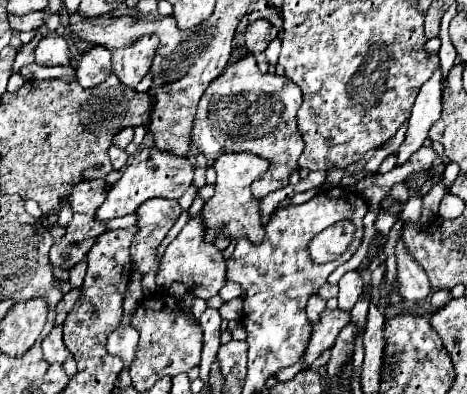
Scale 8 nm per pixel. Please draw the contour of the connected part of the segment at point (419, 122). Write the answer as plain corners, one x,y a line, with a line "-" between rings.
440,68
432,74
432,78
422,86
414,108
412,116
408,120
408,130
406,130
406,140
404,144
396,150
396,164
402,166
410,160
410,156
422,148
424,140
428,138
430,126
438,122
440,112
442,112
442,88
440,88
442,72

